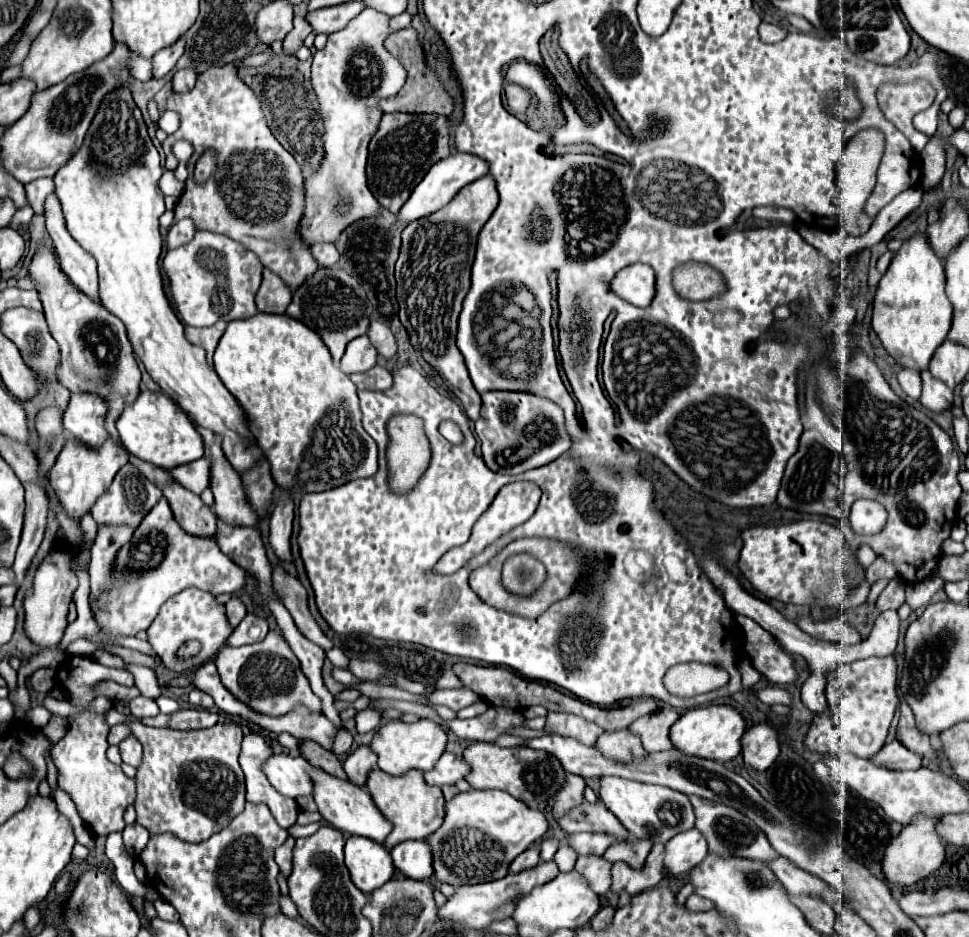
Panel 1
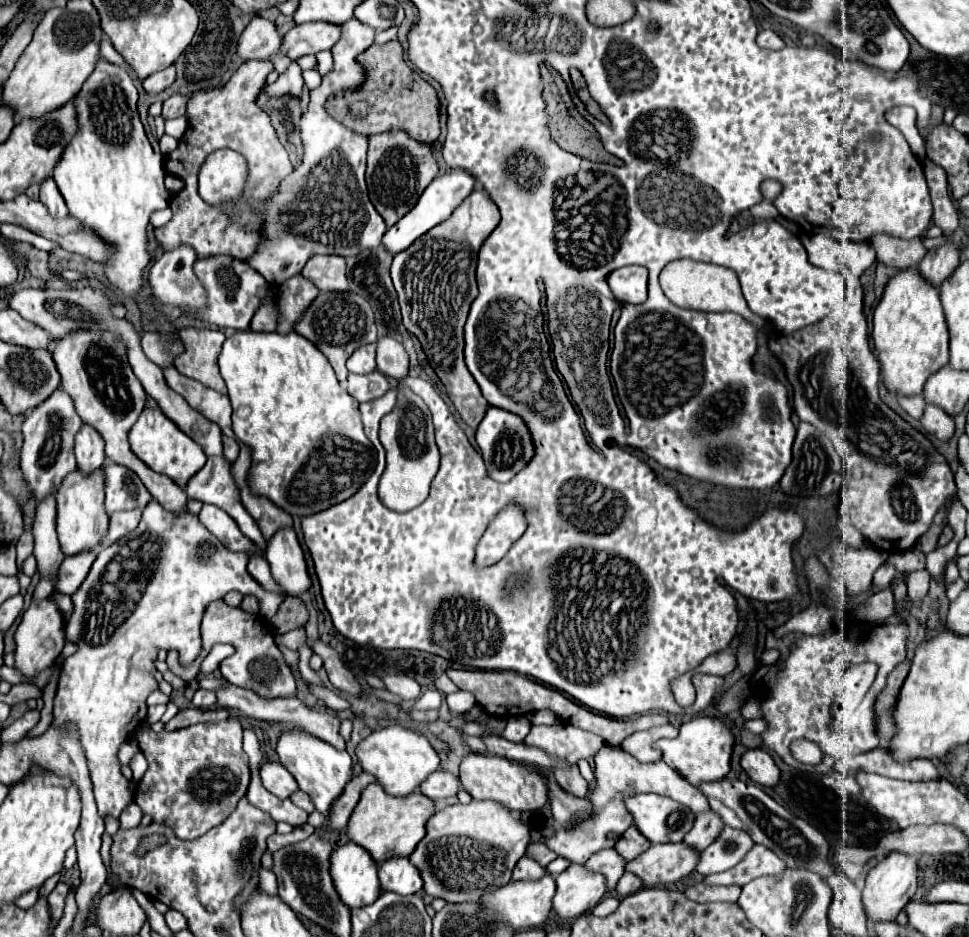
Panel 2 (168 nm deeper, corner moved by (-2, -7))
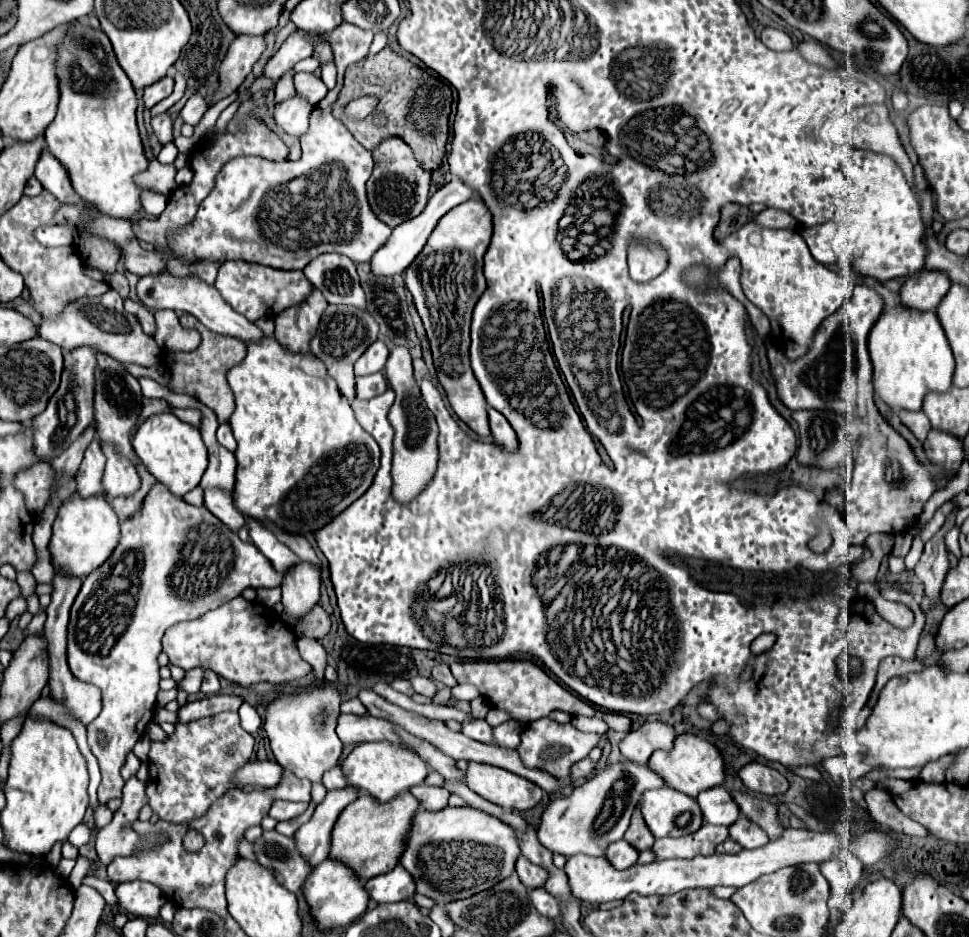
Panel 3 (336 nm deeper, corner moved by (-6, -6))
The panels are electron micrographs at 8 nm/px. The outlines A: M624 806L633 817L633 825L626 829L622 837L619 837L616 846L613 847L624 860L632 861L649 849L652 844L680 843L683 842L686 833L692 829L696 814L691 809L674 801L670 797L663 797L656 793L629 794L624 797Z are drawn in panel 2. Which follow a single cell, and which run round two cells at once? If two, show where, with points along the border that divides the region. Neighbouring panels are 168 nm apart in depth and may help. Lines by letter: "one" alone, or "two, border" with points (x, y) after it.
A: two, border (633, 823), (637, 830), (653, 843)

